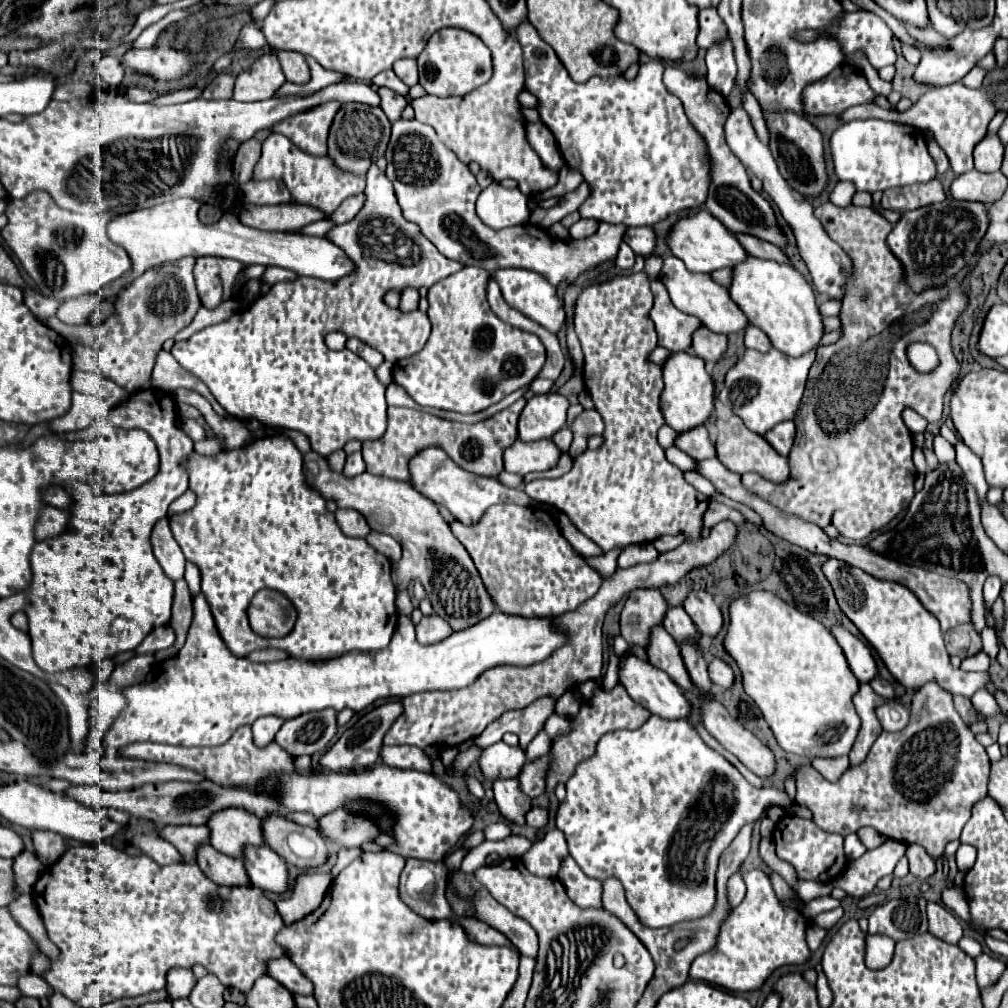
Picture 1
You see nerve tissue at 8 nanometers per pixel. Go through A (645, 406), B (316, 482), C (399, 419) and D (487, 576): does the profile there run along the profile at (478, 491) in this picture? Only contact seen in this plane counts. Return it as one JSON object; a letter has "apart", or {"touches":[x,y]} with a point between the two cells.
{"A":{"touches":[529,495]},"B":{"touches":[422,494]},"C":{"touches":[450,459]},"D":{"touches":[493,505]}}

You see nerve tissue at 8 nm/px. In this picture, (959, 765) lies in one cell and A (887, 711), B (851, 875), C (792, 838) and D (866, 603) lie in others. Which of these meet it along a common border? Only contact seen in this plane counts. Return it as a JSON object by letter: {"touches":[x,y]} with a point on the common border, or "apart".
{"A":{"touches":[902,728]},"B":{"touches":[895,839]},"C":{"touches":[824,830]},"D":{"touches":[938,685]}}

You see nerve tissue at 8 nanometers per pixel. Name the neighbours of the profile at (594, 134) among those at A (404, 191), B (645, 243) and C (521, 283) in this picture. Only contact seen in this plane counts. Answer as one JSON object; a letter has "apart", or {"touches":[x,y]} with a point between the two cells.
{"A":{"touches":[613,223]},"B":{"touches":[639,226]},"C":"apart"}

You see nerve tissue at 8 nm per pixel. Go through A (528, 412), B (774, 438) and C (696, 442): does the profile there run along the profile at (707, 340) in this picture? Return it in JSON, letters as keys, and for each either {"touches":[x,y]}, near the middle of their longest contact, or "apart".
{"A":"apart","B":"apart","C":"apart"}

